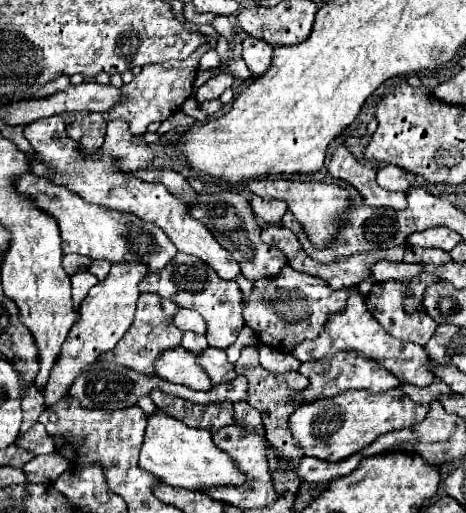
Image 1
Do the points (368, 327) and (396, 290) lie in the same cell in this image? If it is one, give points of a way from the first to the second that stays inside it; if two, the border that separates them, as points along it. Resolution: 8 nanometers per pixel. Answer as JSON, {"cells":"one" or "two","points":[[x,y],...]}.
{"cells":"two","points":[[365,297],[370,314],[384,327],[388,334],[391,334],[394,338],[399,338],[401,341],[413,342],[424,347]]}

